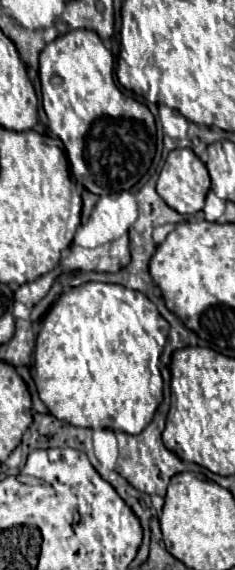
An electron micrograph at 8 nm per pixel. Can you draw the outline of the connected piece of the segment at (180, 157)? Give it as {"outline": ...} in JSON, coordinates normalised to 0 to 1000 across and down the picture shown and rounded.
{"outline":[[[745,260],[719,267],[668,316],[668,340],[702,351],[711,361],[728,361],[770,375],[830,375],[864,365],[889,330],[898,330],[898,316],[889,316],[881,295],[813,260]]]}

